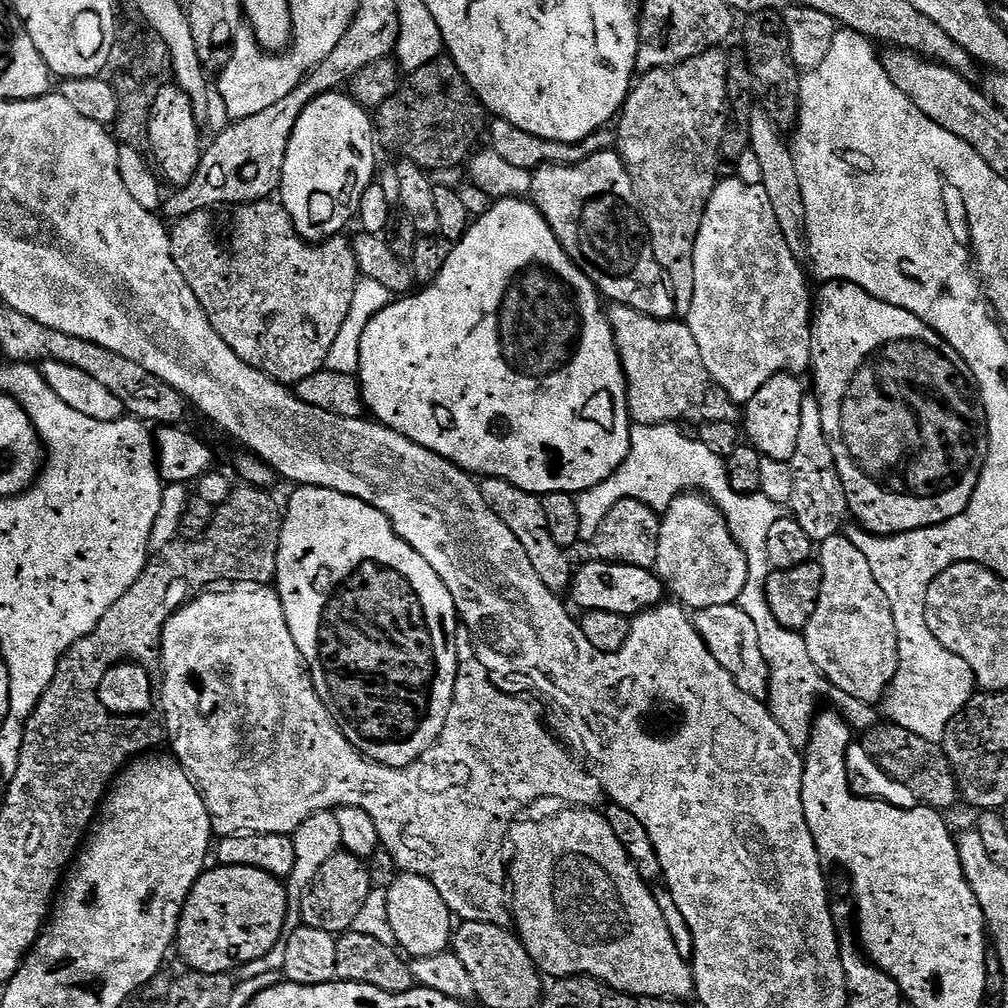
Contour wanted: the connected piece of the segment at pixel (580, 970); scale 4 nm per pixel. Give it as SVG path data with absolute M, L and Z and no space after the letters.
M568 806L557 816L552 816L549 820L544 820L539 824L536 820L517 822L512 825L510 833L510 848L516 851L516 857L510 860L510 907L514 921L514 932L524 949L530 954L530 958L540 969L545 977L551 978L587 978L592 982L606 984L615 992L623 992L633 998L643 998L646 996L666 996L673 1000L683 1001L684 996L691 997L694 992L692 982L692 970L689 961L680 953L680 948L676 945L676 940L672 937L672 928L668 925L668 920L664 917L664 912L660 909L660 904L656 901L656 896L651 892L649 881L643 880L634 866L630 862L630 854L622 850L622 842L618 842L618 837L614 835L614 830L610 830L610 822L599 811L582 808L579 806Z

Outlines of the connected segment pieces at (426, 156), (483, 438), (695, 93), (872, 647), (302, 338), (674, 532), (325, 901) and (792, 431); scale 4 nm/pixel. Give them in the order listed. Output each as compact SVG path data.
M445 54L434 62L422 66L422 70L411 73L401 83L398 91L382 106L375 109L374 127L378 133L378 140L393 152L394 157L409 160L418 167L434 174L439 168L456 168L465 163L473 155L476 143L480 136L486 132L486 109L480 103L480 99L474 94L474 90L466 82L466 78L458 70L458 66L452 61L452 57Z
M524 198L495 201L488 212L475 217L475 219L471 221L468 232L460 240L455 241L453 248L456 249L454 249L452 253L449 251L447 255L445 255L441 272L437 274L436 280L433 281L432 284L421 287L419 289L420 293L417 291L415 294L408 294L403 298L393 299L383 310L370 318L370 322L366 326L366 334L362 334L360 370L358 373L360 394L364 398L365 409L367 409L369 413L373 412L371 415L390 430L394 430L398 434L410 438L410 442L414 442L418 446L430 450L434 454L446 458L451 464L457 464L458 467L464 469L465 472L475 474L480 478L485 476L502 478L506 482L510 482L522 490L537 494L547 494L550 492L570 492L579 494L586 490L590 490L594 486L598 486L603 480L610 478L610 474L614 474L614 470L618 470L618 466L622 466L622 462L630 450L630 434L633 426L632 418L628 415L628 387L624 381L622 362L620 361L620 355L616 349L612 327L608 321L606 304L602 299L600 292L592 285L590 278L586 278L586 274L582 274L582 270L578 270L578 266L570 257L568 257L566 250L562 250L562 246L558 242L554 230L550 230L550 226L546 222L544 215L536 209L535 204Z
M712 48L686 62L675 64L673 68L643 73L633 83L628 101L620 110L620 128L615 129L618 151L632 179L636 202L644 218L644 227L648 230L648 239L652 242L654 258L658 258L658 266L665 274L668 287L672 289L676 316L680 318L687 318L694 302L694 242L698 238L712 191L718 183L716 167L722 164L722 134L728 131L730 123L728 57L727 51Z
M837 534L819 541L818 562L822 566L822 582L814 614L802 630L806 650L810 650L810 658L825 680L838 690L850 694L850 698L875 705L883 701L900 661L898 630L894 630L894 610L890 610L890 598L882 594L882 586L878 586L874 573L870 571L870 562L866 562L862 550L858 550L858 546L854 546L847 535Z
M267 199L254 201L252 204L239 205L233 211L236 213L233 214L232 221L228 224L228 233L225 236L220 236L220 228L216 225L216 220L212 217L211 211L198 211L177 219L170 228L172 253L182 278L186 278L190 290L194 290L202 310L206 310L206 318L210 318L214 330L218 330L218 334L222 334L222 342L226 342L226 346L230 346L230 350L234 350L234 354L238 354L238 358L242 358L242 362L254 366L260 372L265 372L267 376L279 380L285 386L295 386L302 378L310 378L310 374L321 371L327 365L330 346L334 346L334 338L338 338L338 332L342 330L342 322L346 322L350 302L354 302L356 284L362 277L347 235L334 236L332 239L323 242L306 241L297 234L288 211L283 206L272 208L272 203L271 199Z
M685 494L677 496L672 507L663 513L654 571L685 609L695 610L737 603L746 586L748 567L746 554L742 554L715 504L703 494Z
M343 850L336 853L334 858L330 858L330 862L326 862L326 866L322 866L322 870L318 870L318 874L314 878L314 882L310 886L310 890L302 898L298 915L301 916L303 927L313 928L314 930L326 930L333 934L343 934L351 929L354 918L358 918L358 913L362 910L362 905L366 903L366 898L371 894L374 881L368 873L368 868L363 859L359 856L351 856L349 852Z
M791 374L775 376L750 398L742 408L742 432L747 443L755 448L765 460L787 460L792 461L794 450L798 450L798 429L802 426L802 400L806 393L806 388L802 385L801 377Z

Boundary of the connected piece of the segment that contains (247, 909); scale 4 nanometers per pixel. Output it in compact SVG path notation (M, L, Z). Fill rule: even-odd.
M212 866L201 872L186 898L180 924L176 927L174 948L177 953L180 951L181 958L193 972L231 973L232 968L240 968L243 964L252 964L262 959L276 943L276 947L281 943L288 915L288 889L281 877L271 876L266 874L266 870L250 866Z

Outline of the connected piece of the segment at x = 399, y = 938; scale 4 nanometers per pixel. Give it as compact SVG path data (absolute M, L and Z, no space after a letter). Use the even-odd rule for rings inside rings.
M406 872L397 877L393 884L387 885L390 927L394 929L397 945L412 958L449 951L454 935L454 917L446 902L442 902L442 894L434 890L425 876Z

